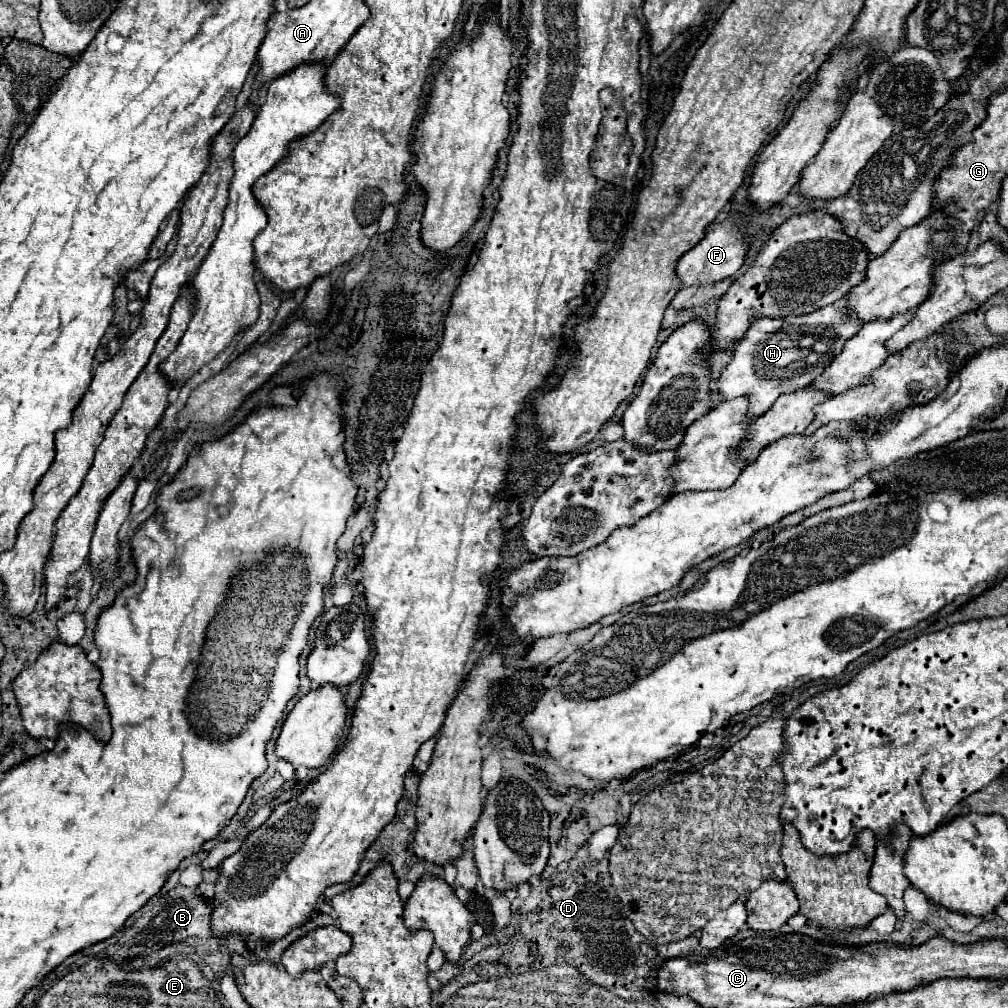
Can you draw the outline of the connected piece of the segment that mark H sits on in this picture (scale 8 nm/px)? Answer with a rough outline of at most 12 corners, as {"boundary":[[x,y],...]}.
{"boundary":[[848,298],[754,320],[716,388],[752,418],[808,388],[864,324]]}

